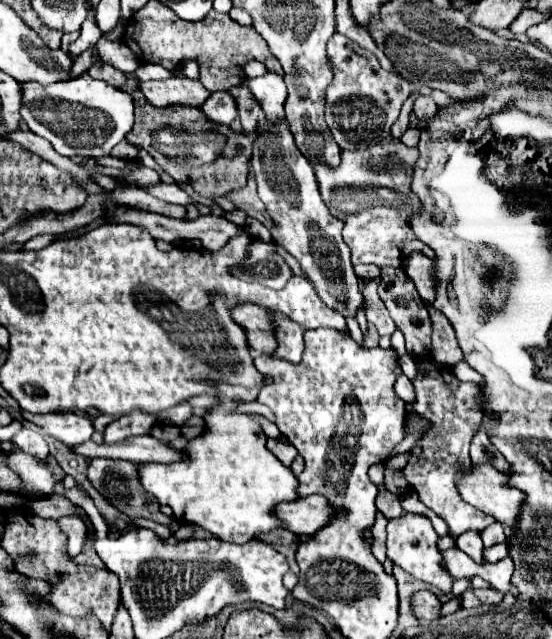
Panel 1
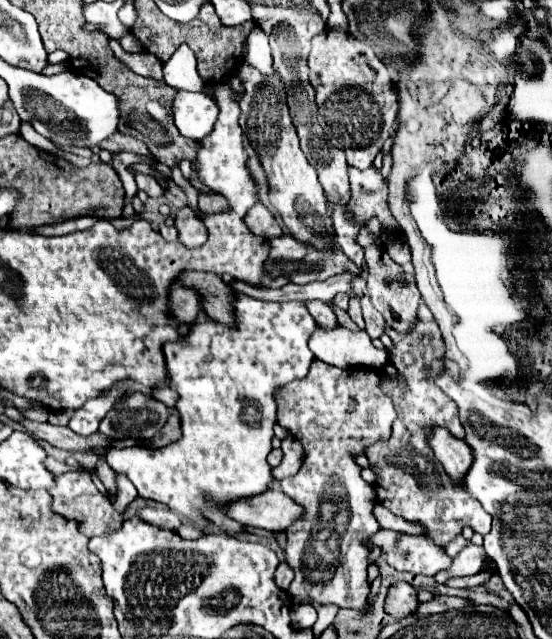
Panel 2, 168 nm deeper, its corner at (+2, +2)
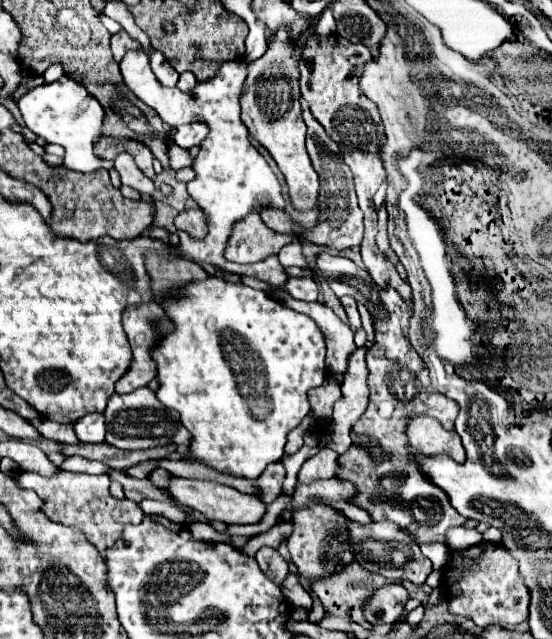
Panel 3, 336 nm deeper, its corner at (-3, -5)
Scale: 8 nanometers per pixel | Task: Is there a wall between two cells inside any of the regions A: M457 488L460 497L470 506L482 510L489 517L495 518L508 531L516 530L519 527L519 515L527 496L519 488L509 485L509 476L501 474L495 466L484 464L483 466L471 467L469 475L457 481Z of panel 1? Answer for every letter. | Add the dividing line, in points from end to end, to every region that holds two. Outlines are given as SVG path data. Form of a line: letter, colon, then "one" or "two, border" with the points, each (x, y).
A: one

